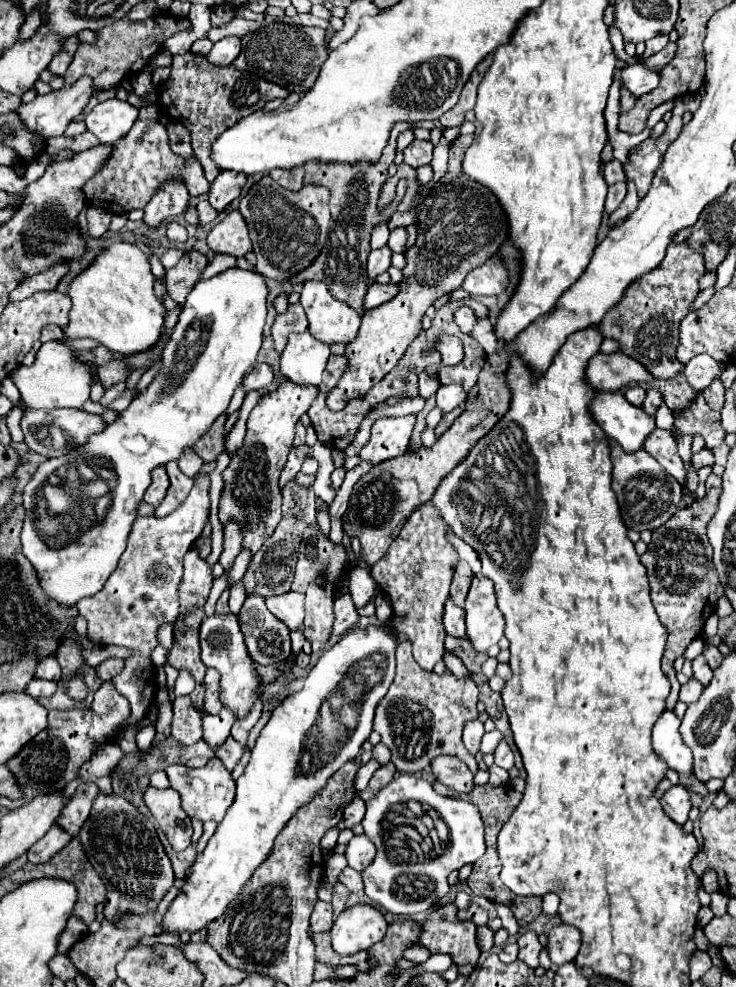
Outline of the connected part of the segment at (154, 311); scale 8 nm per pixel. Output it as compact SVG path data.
M119 241L107 247L69 287L73 309L65 335L69 339L91 337L119 355L149 351L161 339L163 315L167 313L153 291L153 281L149 259L137 245Z

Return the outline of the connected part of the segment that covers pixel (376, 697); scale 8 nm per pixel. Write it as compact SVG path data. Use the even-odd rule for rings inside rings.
M355 627L319 657L315 667L311 667L303 689L273 709L271 719L257 737L243 775L237 779L233 805L225 819L217 825L207 847L197 855L189 875L185 877L185 885L163 917L163 933L195 933L219 919L227 905L239 895L241 887L251 879L253 871L269 857L275 837L283 831L295 811L307 805L327 785L327 779L343 767L343 763L355 759L363 741L367 741L373 731L375 707L385 697L393 681L395 649L397 633L391 627ZM355 665L363 667L363 681L373 683L373 687L361 697L361 715L357 725L351 731L323 737L321 731L317 731L321 705ZM323 739L325 743L321 743Z

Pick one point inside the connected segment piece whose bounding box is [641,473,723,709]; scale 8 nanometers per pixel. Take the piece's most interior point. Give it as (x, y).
(684, 587)

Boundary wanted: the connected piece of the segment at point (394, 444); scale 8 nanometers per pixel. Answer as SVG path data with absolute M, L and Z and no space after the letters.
M415 415L397 419L379 419L373 425L373 437L369 445L361 451L361 459L377 465L387 459L403 455L411 439L413 425L415 425Z

